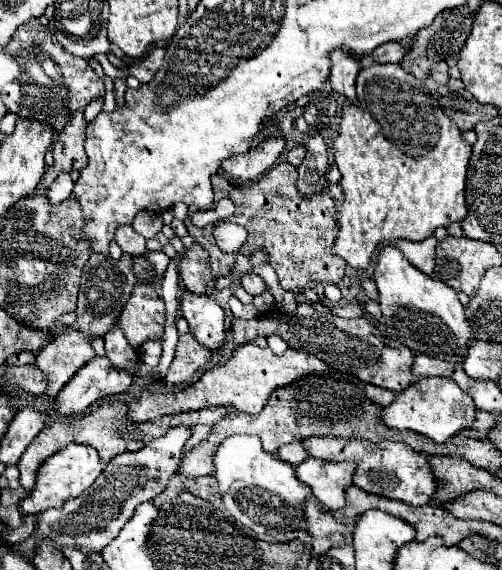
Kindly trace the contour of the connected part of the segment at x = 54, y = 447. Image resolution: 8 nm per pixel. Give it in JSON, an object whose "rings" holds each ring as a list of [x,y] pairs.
{"rings":[[[103,403],[99,405],[93,413],[89,415],[79,415],[79,417],[71,417],[67,421],[55,421],[49,427],[43,427],[39,431],[39,435],[33,439],[33,443],[25,449],[25,453],[21,455],[17,467],[21,471],[21,485],[23,489],[31,491],[35,487],[35,477],[39,467],[43,465],[43,461],[47,457],[51,457],[53,453],[57,453],[59,449],[67,447],[69,443],[83,443],[83,445],[91,445],[95,447],[99,453],[103,453],[103,461],[109,463],[115,455],[125,453],[125,451],[139,451],[143,445],[147,445],[151,439],[161,437],[169,427],[173,425],[187,425],[193,427],[197,423],[205,423],[205,425],[215,425],[217,421],[221,421],[227,415],[225,407],[207,407],[207,409],[199,409],[199,411],[191,411],[191,413],[181,413],[181,415],[167,415],[167,417],[159,417],[155,421],[145,421],[145,423],[135,423],[133,419],[127,417],[127,407],[125,403]]]}

